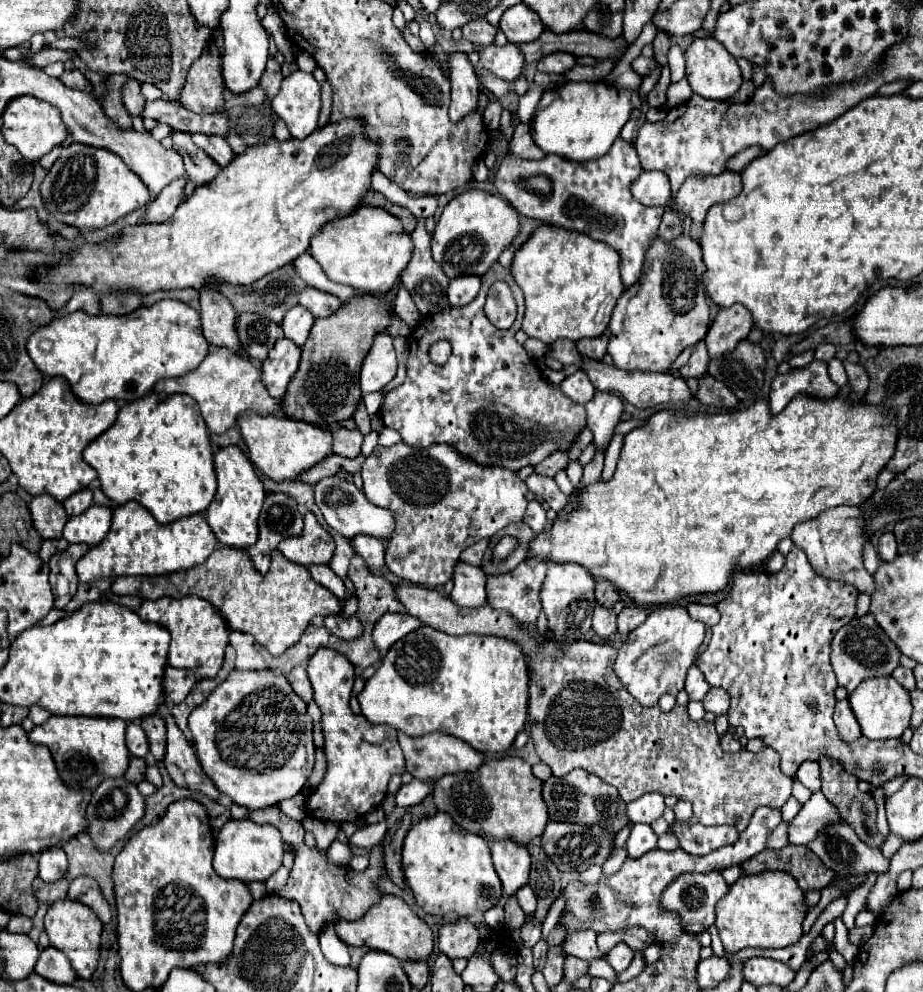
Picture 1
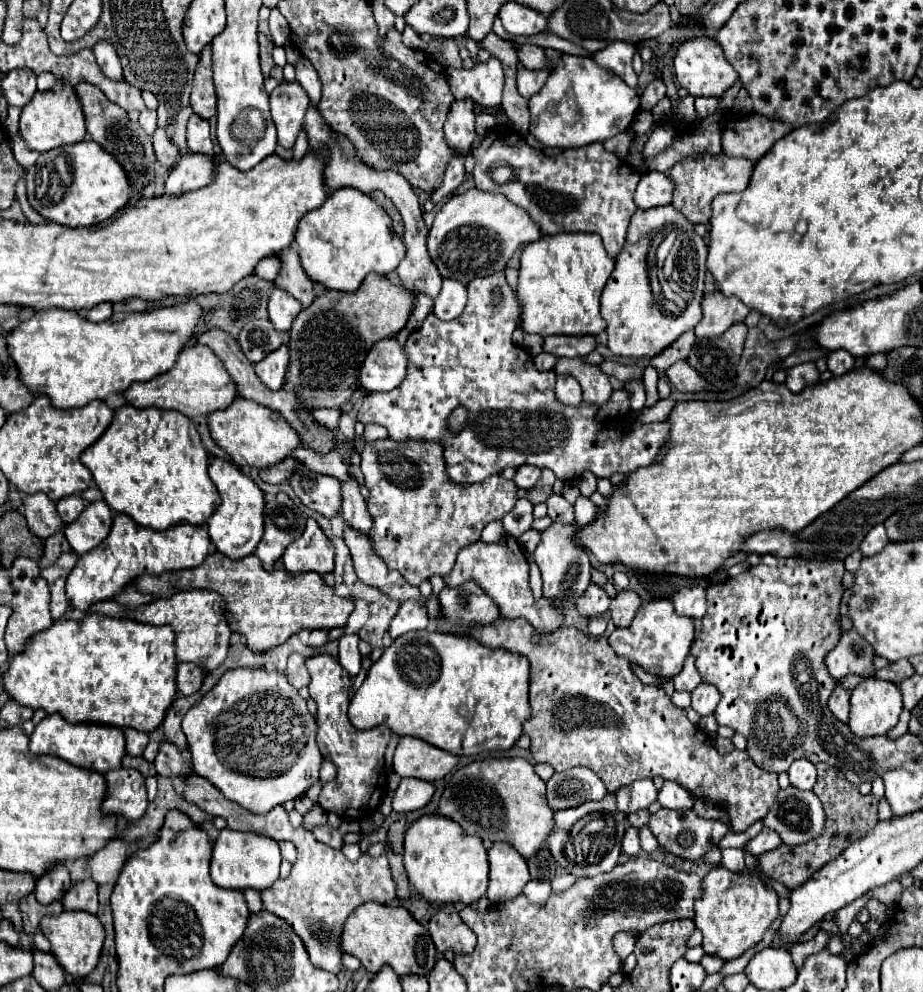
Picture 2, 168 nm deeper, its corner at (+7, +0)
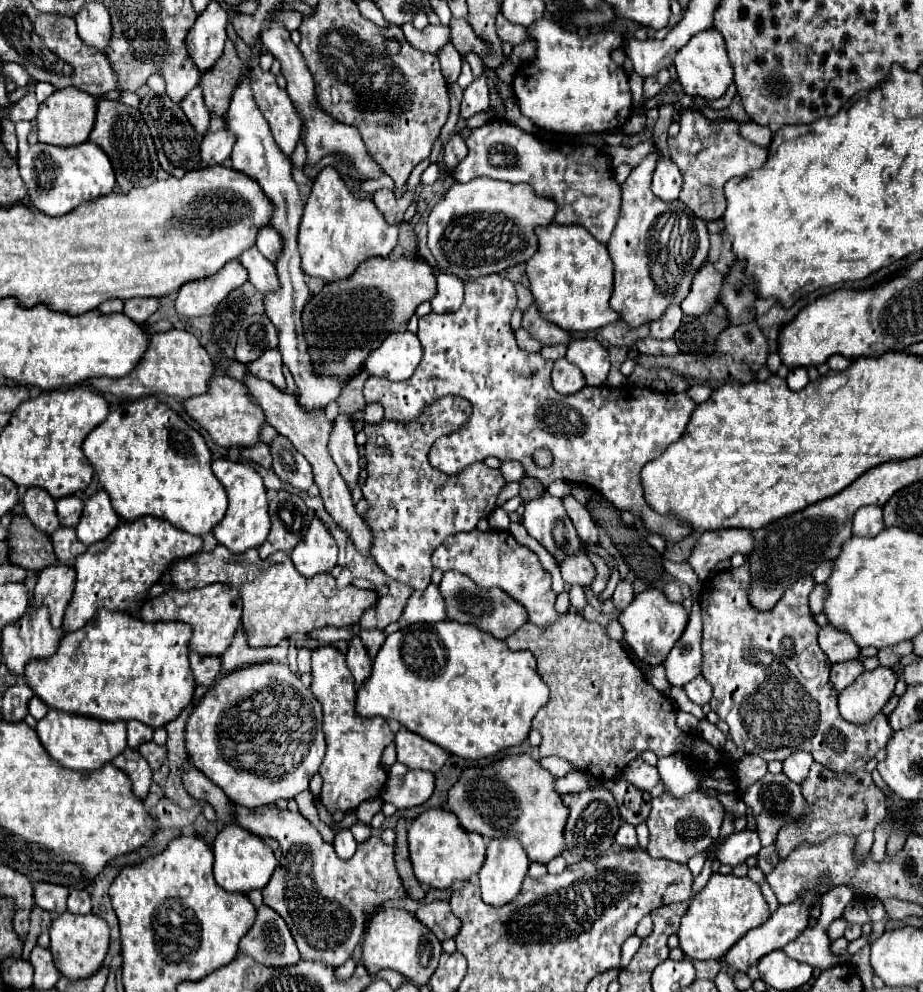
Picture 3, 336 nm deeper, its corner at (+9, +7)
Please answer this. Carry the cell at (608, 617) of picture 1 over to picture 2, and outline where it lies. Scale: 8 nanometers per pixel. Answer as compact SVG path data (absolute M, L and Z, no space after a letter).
M590 583L588 589L584 591L584 597L580 597L580 601L576 601L580 615L584 617L598 617L598 615L606 615L608 607L610 607L610 597L606 595L604 589L600 589L598 585Z

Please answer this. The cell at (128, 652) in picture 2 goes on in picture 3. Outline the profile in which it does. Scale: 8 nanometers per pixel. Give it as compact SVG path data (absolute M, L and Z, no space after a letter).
M98 610L84 628L62 636L54 656L32 658L24 678L48 708L106 722L140 720L160 728L174 720L194 694L188 640L190 626L182 622L144 622L128 612Z

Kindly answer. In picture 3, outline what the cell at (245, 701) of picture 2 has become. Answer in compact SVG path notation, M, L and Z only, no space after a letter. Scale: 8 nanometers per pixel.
M256 664L238 668L210 686L192 710L186 722L186 750L190 762L216 786L220 786L234 804L260 808L280 798L290 800L308 790L310 778L322 764L326 750L322 734L322 708L288 664Z

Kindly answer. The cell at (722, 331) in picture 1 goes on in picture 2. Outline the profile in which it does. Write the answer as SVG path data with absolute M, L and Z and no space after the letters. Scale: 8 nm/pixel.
M720 291L704 295L702 303L702 319L696 325L696 337L718 337L730 325L744 321L750 311L738 297L724 297Z

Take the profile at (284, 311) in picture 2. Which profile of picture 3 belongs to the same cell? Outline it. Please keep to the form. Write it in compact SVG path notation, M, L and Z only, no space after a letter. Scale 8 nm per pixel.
M254 246L254 250L246 250L246 254L242 254L240 262L246 266L246 270L250 274L248 280L252 282L252 286L256 290L260 290L262 294L270 294L280 288L276 266L268 258L264 258L256 246Z

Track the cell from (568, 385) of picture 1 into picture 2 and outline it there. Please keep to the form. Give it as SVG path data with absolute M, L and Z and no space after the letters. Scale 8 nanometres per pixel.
M558 375L556 397L566 405L578 405L582 401L582 389L572 375Z

